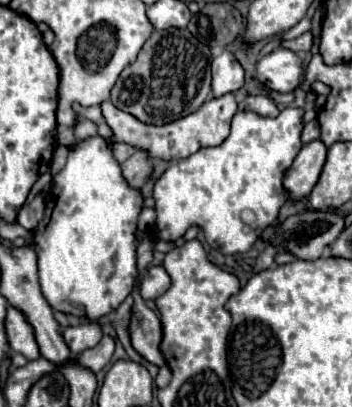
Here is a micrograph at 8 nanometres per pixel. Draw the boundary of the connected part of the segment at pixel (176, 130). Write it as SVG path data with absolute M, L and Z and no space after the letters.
M231 93L225 97L219 97L219 99L209 99L209 101L205 101L205 105L201 105L201 109L197 113L191 113L189 117L183 117L181 121L173 121L173 125L161 125L161 127L145 125L145 123L137 121L137 117L117 109L111 101L103 101L101 111L103 111L105 123L113 131L113 137L109 139L109 143L127 143L135 149L147 151L149 157L173 161L173 159L189 157L203 147L221 145L229 137L231 119L237 113L237 101L235 101L235 95L231 95Z

